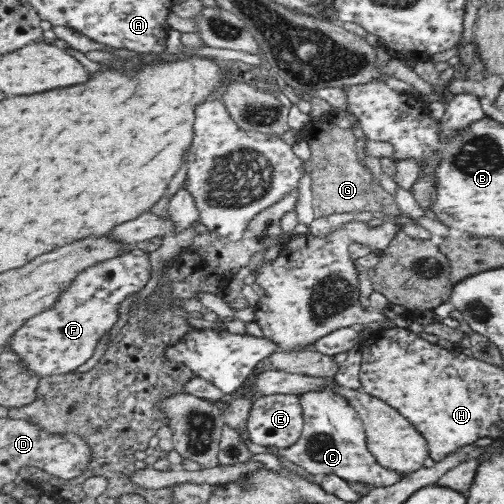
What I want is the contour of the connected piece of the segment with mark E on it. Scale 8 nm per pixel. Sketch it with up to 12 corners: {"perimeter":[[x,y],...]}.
{"perimeter":[[301,395],[257,396],[243,434],[288,447],[302,436]]}

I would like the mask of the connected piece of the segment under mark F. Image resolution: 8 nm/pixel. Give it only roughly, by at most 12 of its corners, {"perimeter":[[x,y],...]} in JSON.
{"perimeter":[[148,252],[83,274],[13,348],[42,376],[92,358],[151,278]]}

